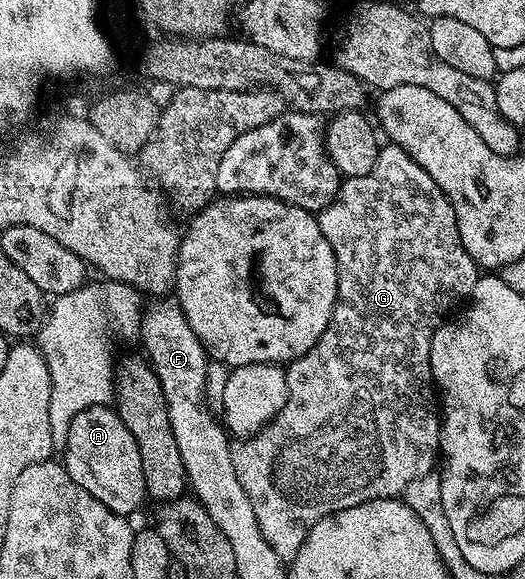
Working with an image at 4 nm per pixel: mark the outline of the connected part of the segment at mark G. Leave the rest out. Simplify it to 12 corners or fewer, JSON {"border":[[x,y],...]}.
{"border":[[395,143],[316,213],[337,305],[232,445],[283,562],[441,446],[479,266]]}

